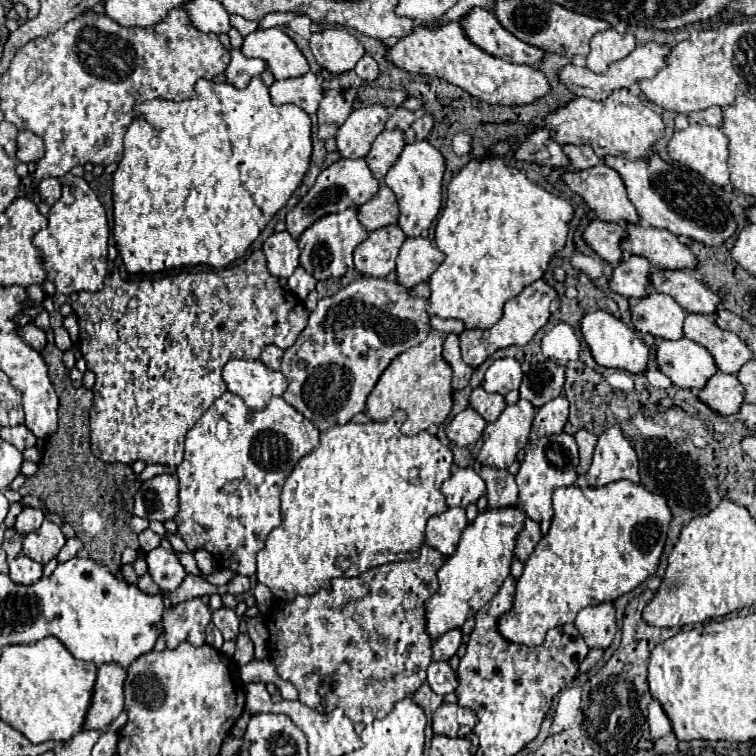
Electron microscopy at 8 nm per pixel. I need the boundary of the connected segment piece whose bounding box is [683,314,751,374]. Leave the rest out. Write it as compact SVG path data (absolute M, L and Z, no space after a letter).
M687 314L683 332L685 338L701 344L711 352L721 372L735 374L747 360L751 360L751 350L747 348L747 344L737 334L721 330L715 324L713 316Z

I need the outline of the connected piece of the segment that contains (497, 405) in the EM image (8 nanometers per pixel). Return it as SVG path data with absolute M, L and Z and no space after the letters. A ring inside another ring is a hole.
M477 386L471 392L469 404L485 418L485 422L495 422L499 418L499 414L505 410L505 398L501 394L489 394L485 392L481 386Z

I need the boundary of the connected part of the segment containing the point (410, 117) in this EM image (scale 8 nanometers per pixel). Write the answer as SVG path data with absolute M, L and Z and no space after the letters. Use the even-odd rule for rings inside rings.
M393 108L389 112L389 120L385 124L385 130L401 130L405 132L415 120L415 114L409 112L409 110L403 110L403 108Z

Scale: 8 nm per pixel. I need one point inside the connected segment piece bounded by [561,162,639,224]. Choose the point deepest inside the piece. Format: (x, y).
(601, 188)

